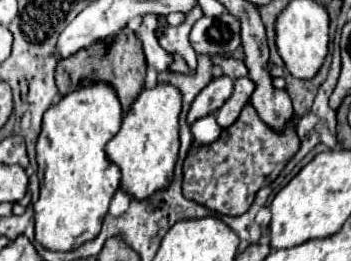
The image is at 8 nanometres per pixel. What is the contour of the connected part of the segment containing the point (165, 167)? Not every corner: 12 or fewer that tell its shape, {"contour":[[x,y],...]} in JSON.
{"contour":[[143,89],[107,159],[121,189],[167,189],[179,151],[181,93]]}

